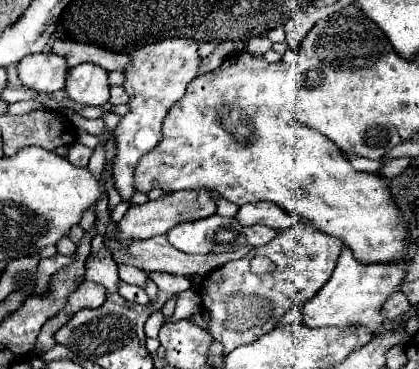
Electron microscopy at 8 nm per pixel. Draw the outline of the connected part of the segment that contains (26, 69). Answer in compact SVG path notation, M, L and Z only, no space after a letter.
M53 52L25 56L17 68L21 84L37 92L65 90L67 70L67 60Z

